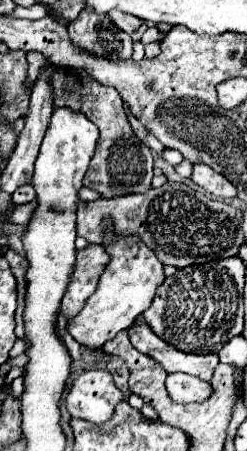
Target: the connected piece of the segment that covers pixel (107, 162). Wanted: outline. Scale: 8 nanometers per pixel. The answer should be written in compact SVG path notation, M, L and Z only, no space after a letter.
M59 68L55 74L51 74L51 88L53 88L53 108L59 106L73 108L73 112L85 114L99 128L97 152L93 154L83 186L95 190L101 198L147 192L151 188L153 178L153 154L133 134L127 122L123 100L115 92L115 88L103 86L97 80L93 80L87 72L73 68Z

